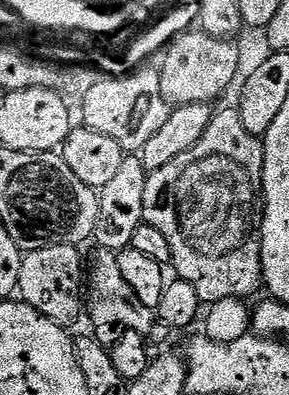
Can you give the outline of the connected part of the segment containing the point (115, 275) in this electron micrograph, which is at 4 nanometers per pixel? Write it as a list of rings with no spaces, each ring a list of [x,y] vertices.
[[[96,248],[93,261],[89,263],[89,297],[87,293],[87,317],[98,328],[95,331],[96,340],[105,346],[115,345],[117,339],[126,332],[141,334],[149,337],[157,326],[157,317],[151,310],[133,294],[133,287],[125,282],[118,254],[111,249]]]

